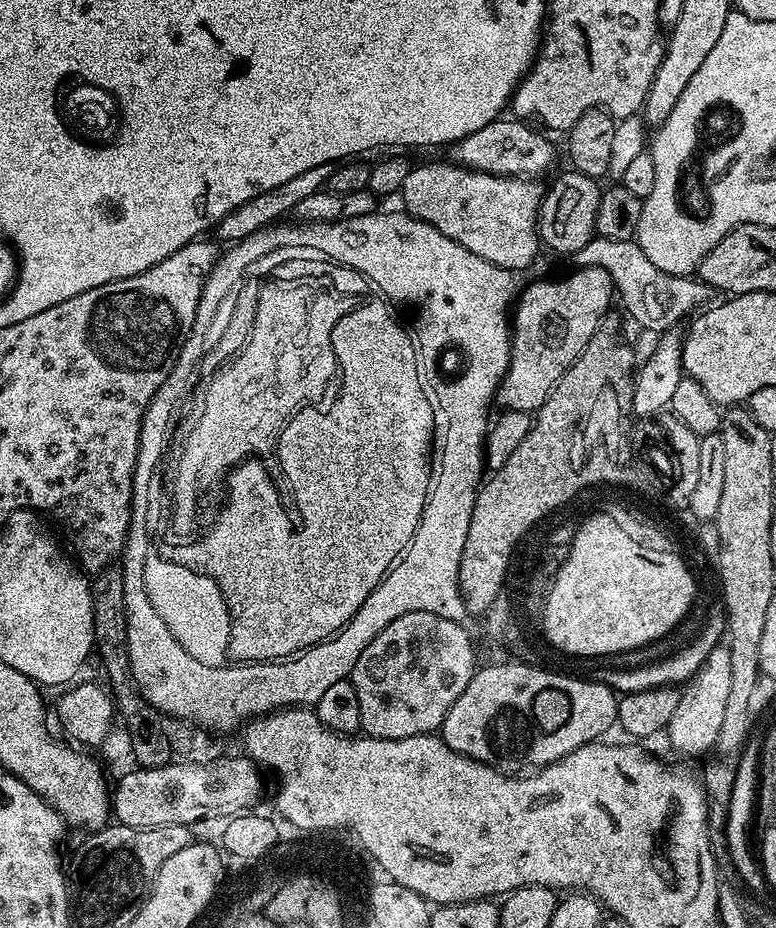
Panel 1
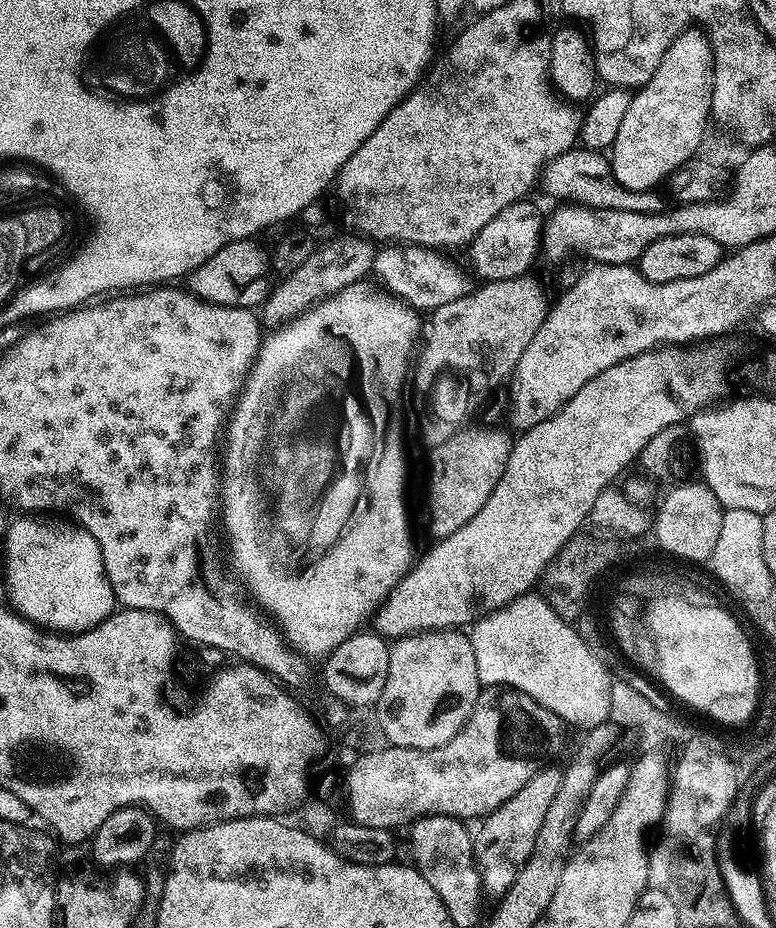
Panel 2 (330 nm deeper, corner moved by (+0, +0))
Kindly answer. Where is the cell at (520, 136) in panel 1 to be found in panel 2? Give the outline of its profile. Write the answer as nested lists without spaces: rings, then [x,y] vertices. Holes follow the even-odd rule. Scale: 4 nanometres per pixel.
[[[582,146],[559,155],[546,172],[554,180],[554,194],[558,200],[571,200],[573,203],[588,204],[592,208],[630,210],[632,213],[662,213],[670,206],[659,189],[638,192],[626,190],[614,178],[611,161],[603,153]]]

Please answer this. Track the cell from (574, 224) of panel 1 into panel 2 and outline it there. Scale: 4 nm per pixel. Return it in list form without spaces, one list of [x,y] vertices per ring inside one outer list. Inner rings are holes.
[[[525,198],[517,204],[506,206],[502,214],[497,214],[478,230],[472,243],[467,245],[468,260],[472,268],[481,277],[481,281],[509,280],[525,275],[528,267],[536,260],[542,250],[542,237],[544,234],[545,213],[540,213],[536,204],[531,204],[531,199]]]

